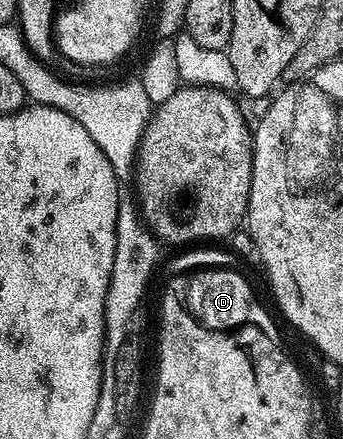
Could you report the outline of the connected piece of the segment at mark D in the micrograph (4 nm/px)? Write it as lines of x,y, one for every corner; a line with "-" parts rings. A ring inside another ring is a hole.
233,267
198,269
172,276
169,293
186,307
198,323
212,331
230,331
249,324
259,328
267,337
277,339
279,333
272,317
255,302
250,283

